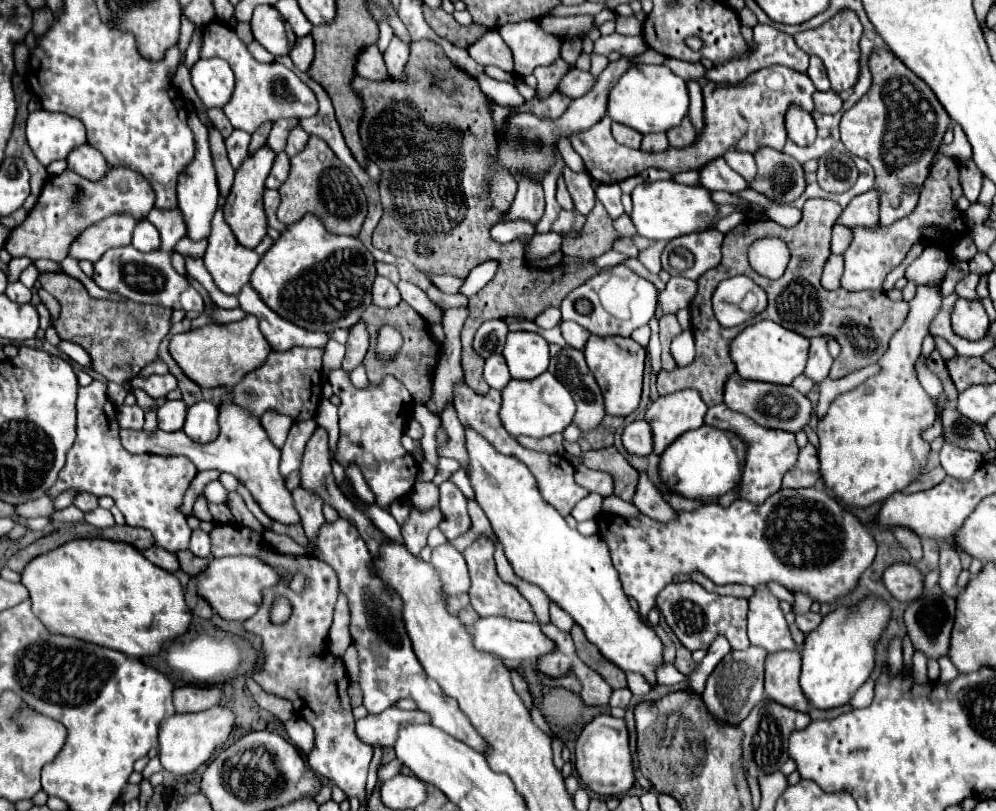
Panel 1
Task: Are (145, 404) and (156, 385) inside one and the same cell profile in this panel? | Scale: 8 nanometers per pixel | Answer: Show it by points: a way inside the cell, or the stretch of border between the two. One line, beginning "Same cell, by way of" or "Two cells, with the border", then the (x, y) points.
Two cells, with the border (132, 389), (143, 389), (145, 392), (147, 392), (147, 394), (149, 394), (149, 396), (151, 396), (151, 398), (154, 398), (156, 400)

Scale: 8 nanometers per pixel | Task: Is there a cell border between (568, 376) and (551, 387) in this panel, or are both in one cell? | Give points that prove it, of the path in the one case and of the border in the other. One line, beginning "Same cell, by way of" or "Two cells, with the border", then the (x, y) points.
Two cells, with the border (548, 371), (565, 388), (568, 388), (575, 401), (576, 412), (572, 423)

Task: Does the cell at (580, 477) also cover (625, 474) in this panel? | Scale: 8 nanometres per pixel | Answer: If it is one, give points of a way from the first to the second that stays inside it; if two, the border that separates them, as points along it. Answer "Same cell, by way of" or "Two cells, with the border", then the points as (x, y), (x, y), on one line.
Two cells, with the border (574, 465), (581, 463), (593, 470), (605, 471), (611, 474), (614, 480), (614, 495)

